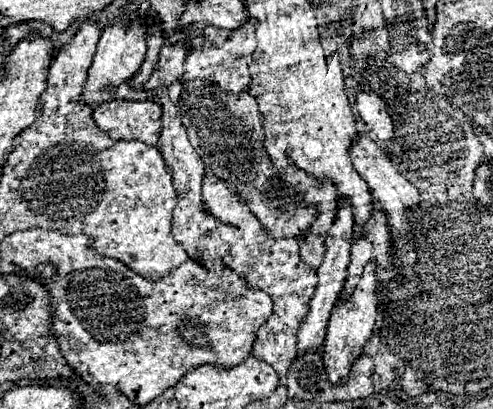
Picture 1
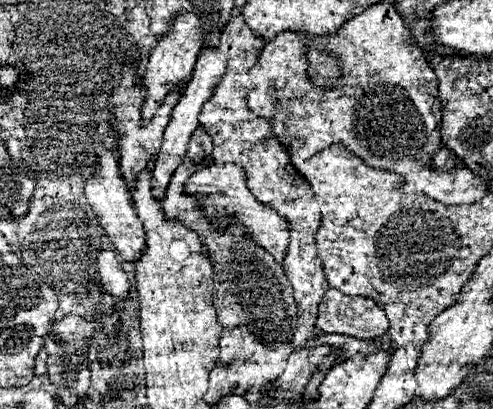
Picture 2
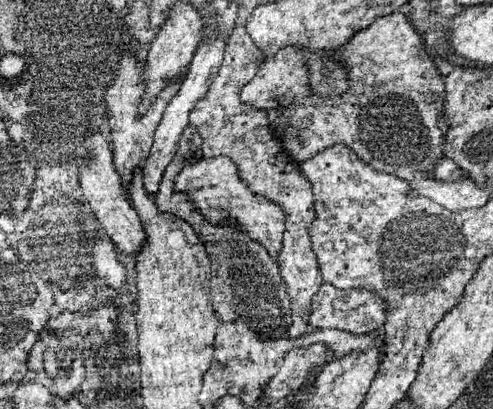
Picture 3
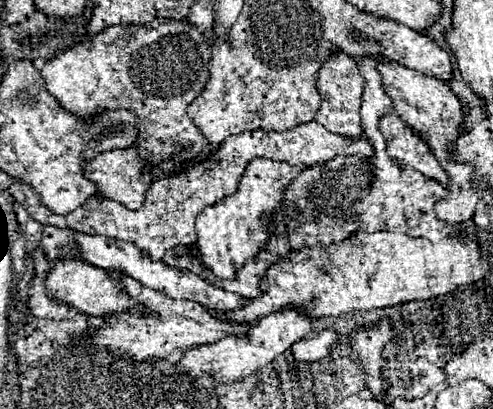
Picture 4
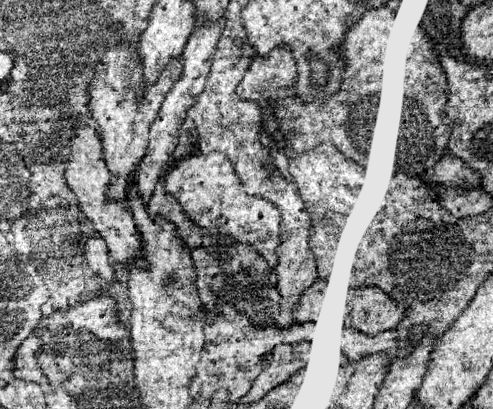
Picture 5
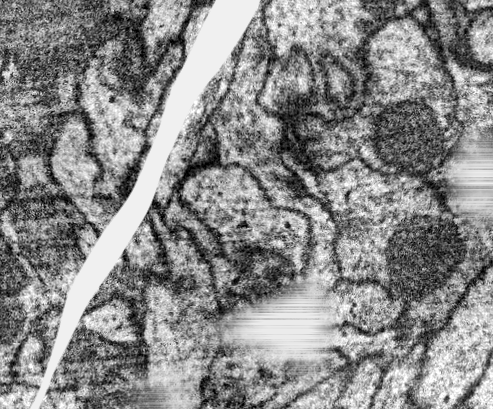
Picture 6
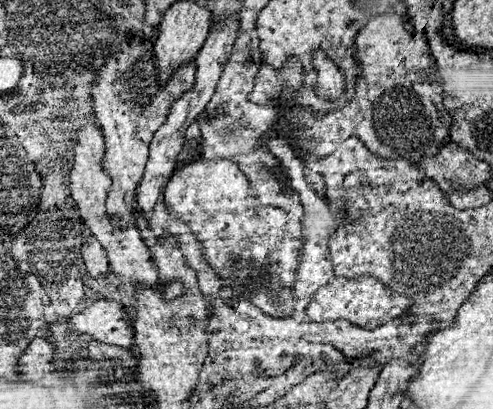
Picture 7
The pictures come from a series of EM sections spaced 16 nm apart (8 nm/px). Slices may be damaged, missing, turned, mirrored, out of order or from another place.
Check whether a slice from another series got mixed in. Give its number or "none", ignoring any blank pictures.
none

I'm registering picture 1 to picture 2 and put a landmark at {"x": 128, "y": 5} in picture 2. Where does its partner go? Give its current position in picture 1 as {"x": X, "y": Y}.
{"x": 398, "y": 381}

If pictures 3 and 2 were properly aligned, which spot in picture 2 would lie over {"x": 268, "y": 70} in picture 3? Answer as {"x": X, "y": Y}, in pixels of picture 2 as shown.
{"x": 266, "y": 60}

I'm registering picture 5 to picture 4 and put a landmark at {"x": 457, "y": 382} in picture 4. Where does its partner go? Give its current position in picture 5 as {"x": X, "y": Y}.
{"x": 47, "y": 403}

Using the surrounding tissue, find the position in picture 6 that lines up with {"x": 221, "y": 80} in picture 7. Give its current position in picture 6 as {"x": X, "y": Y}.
{"x": 235, "y": 74}

